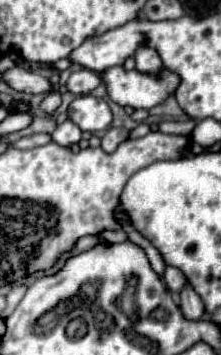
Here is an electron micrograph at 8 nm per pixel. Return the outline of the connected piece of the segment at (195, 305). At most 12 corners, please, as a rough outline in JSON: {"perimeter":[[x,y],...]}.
{"perimeter":[[191,285],[181,291],[181,311],[187,319],[203,317],[203,301]]}

